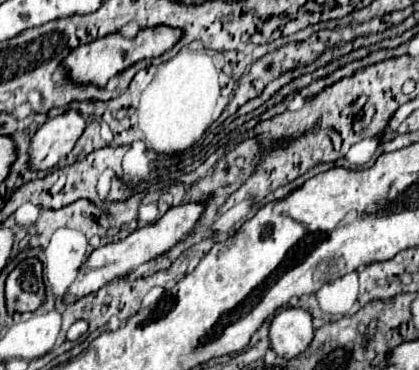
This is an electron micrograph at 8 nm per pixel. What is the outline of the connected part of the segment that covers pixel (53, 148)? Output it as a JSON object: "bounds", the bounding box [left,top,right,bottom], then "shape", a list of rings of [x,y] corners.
{"bounds":[29,110,85,170],"shape":[[[69,110],[45,122],[31,138],[29,168],[31,170],[53,168],[61,158],[65,158],[73,150],[83,130],[85,130],[85,118],[75,110]]]}

